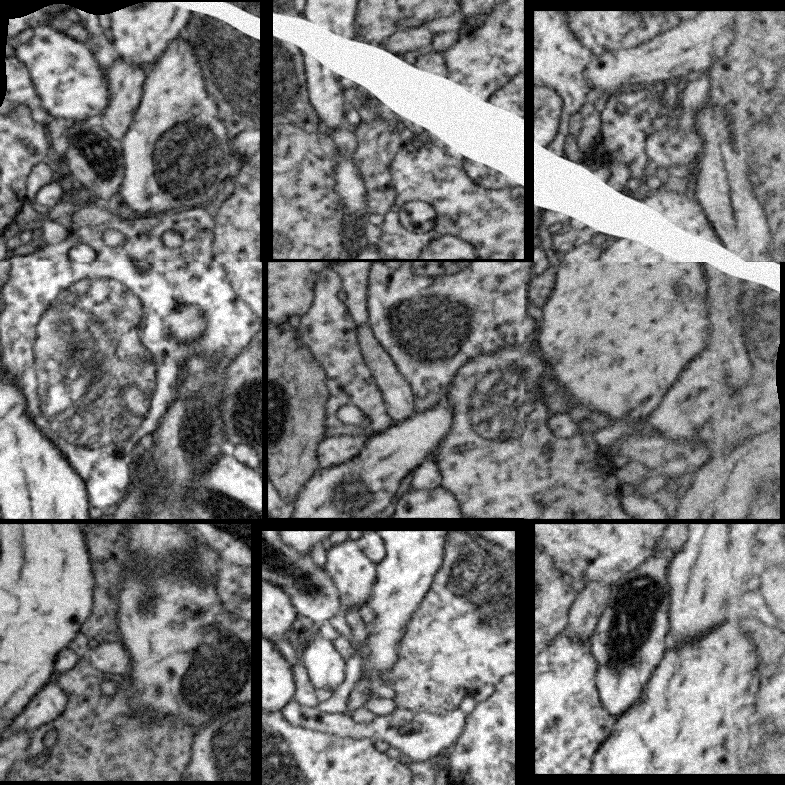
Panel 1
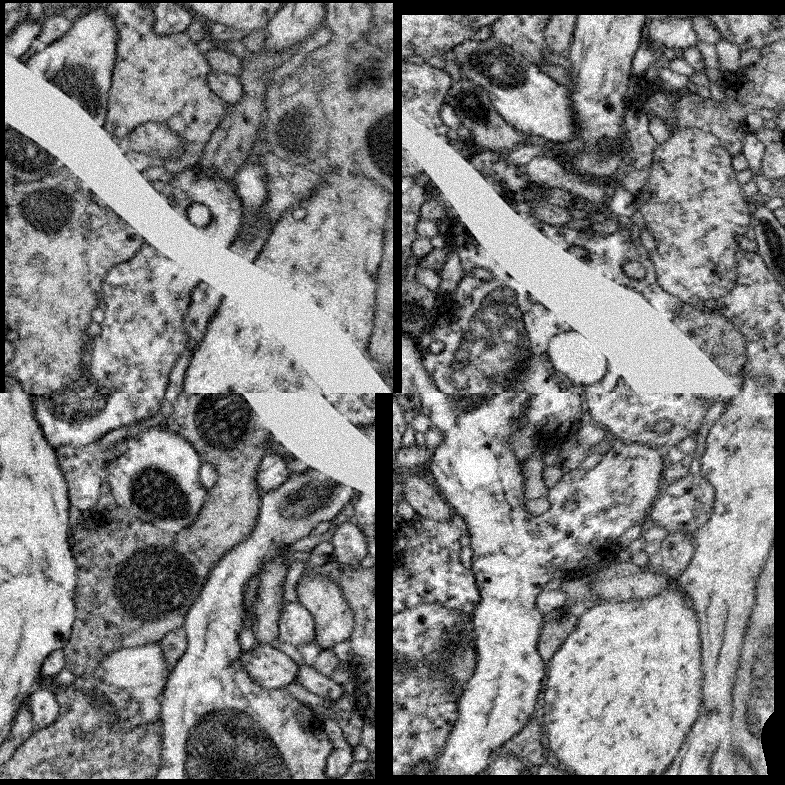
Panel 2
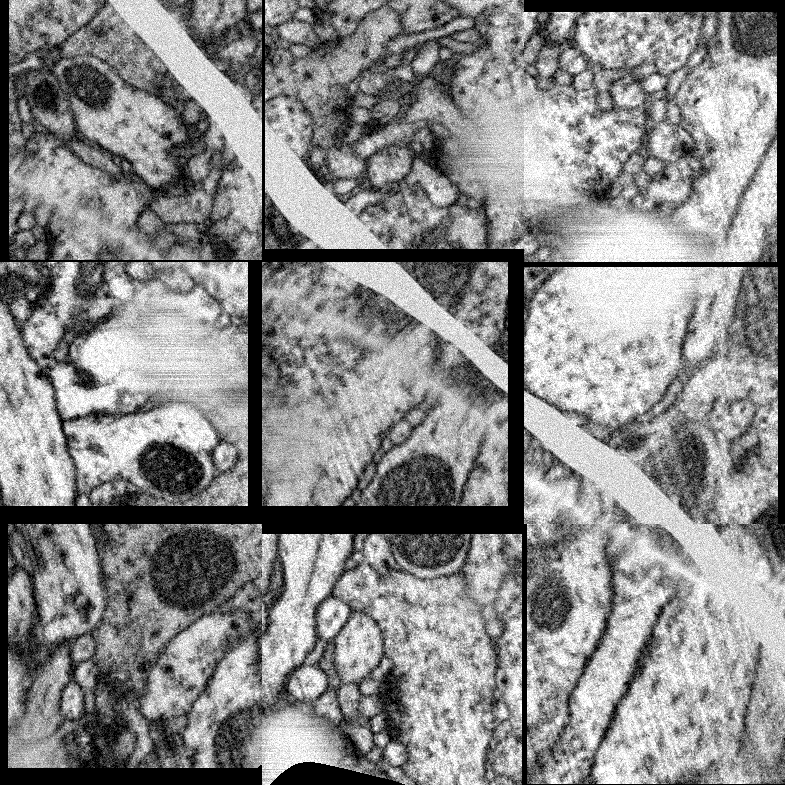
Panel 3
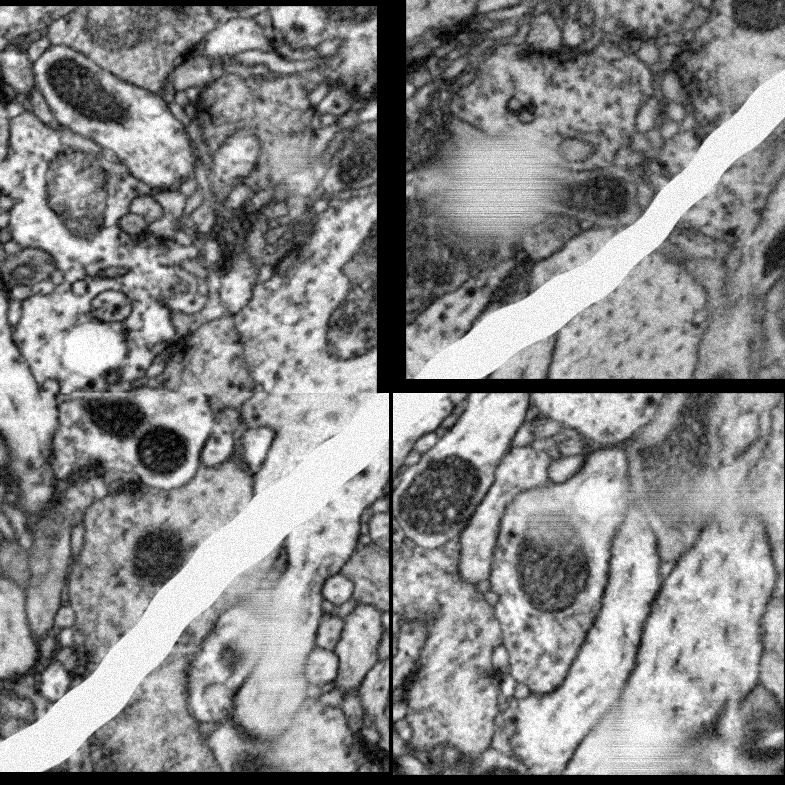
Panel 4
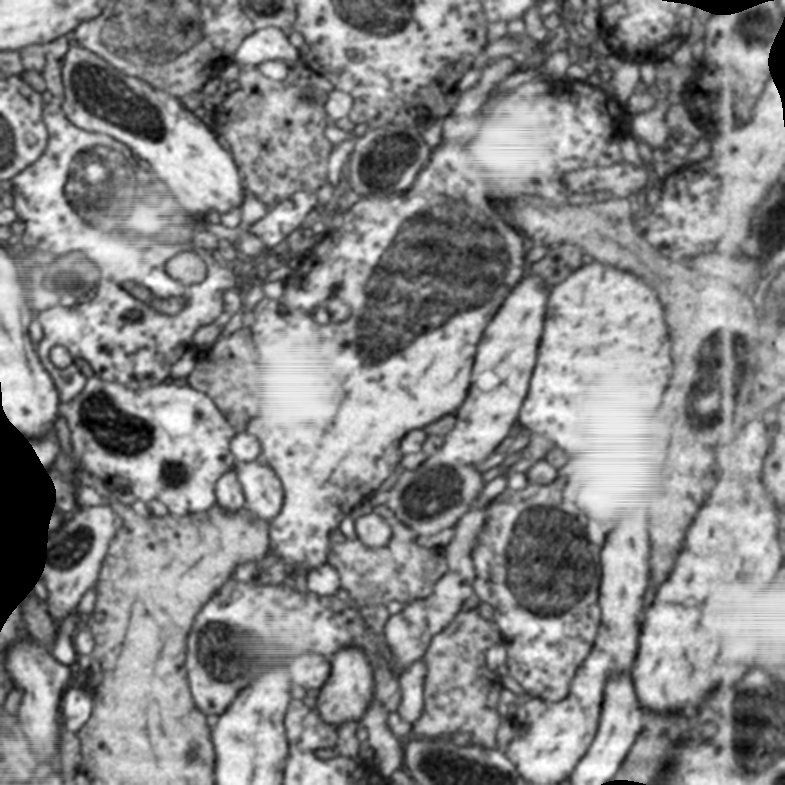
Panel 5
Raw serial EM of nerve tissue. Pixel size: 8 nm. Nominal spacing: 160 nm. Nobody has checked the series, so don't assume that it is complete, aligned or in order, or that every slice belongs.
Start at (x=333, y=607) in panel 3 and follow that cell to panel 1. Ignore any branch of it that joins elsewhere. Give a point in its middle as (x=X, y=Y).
(x=324, y=665)

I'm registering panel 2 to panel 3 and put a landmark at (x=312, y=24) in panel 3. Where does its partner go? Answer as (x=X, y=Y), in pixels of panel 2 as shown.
(x=711, y=60)

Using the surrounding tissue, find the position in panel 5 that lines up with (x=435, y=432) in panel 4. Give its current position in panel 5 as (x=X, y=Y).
(x=425, y=430)

